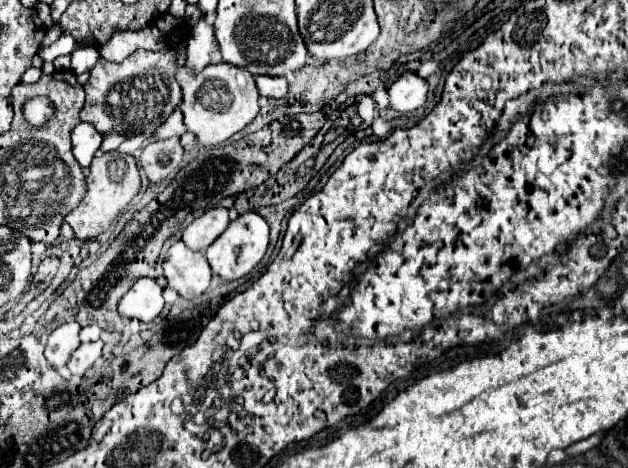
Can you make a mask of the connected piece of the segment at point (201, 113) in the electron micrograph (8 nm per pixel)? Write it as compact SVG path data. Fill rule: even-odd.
M227 62L209 64L199 74L191 74L185 72L185 68L179 68L177 82L183 90L181 110L185 126L197 136L201 146L217 146L229 140L259 114L259 90L255 86L255 78L243 68L231 66Z

